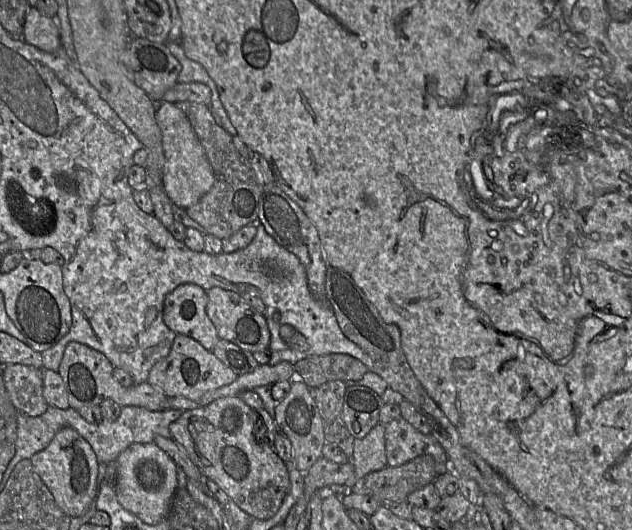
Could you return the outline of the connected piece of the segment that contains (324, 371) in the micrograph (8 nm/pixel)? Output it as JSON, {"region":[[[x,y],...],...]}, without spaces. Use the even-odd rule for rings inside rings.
{"region":[[[342,353],[310,355],[299,360],[294,369],[311,390],[329,381],[355,382],[368,371],[357,358]]]}

